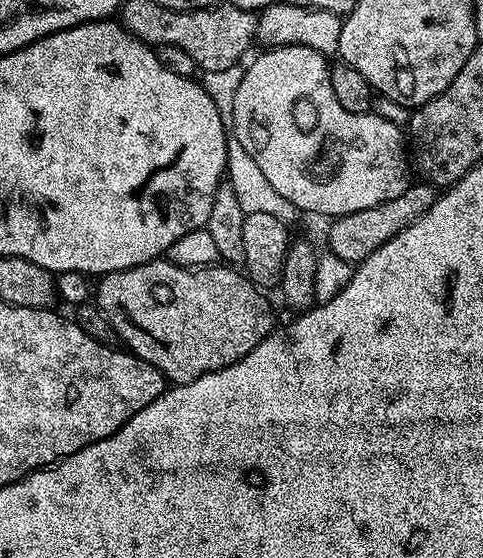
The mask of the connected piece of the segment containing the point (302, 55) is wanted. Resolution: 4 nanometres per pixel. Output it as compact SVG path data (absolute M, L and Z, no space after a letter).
M302 45L269 47L259 53L261 55L245 69L244 76L241 77L240 84L237 85L236 92L232 95L230 131L234 138L242 141L242 149L246 149L246 153L250 153L250 157L254 157L255 163L258 164L258 169L262 169L266 181L270 181L270 185L274 185L274 189L278 189L278 193L282 193L282 197L286 197L286 201L294 204L297 212L313 211L316 215L328 215L327 217L358 213L362 209L371 209L373 205L382 205L382 201L390 201L390 197L398 197L398 193L402 193L410 186L410 178L408 179L410 155L406 150L405 132L401 128L400 132L390 120L383 119L382 116L376 115L377 113L359 115L342 109L338 97L334 97L330 63L325 55Z

